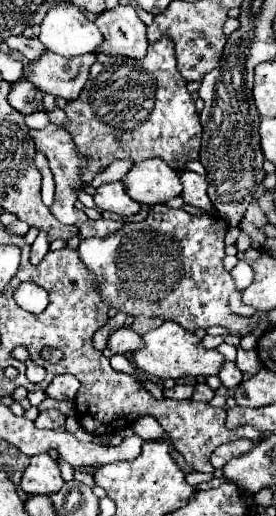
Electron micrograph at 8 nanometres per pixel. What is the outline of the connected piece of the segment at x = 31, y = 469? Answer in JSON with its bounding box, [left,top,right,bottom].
[19,453,63,495]

